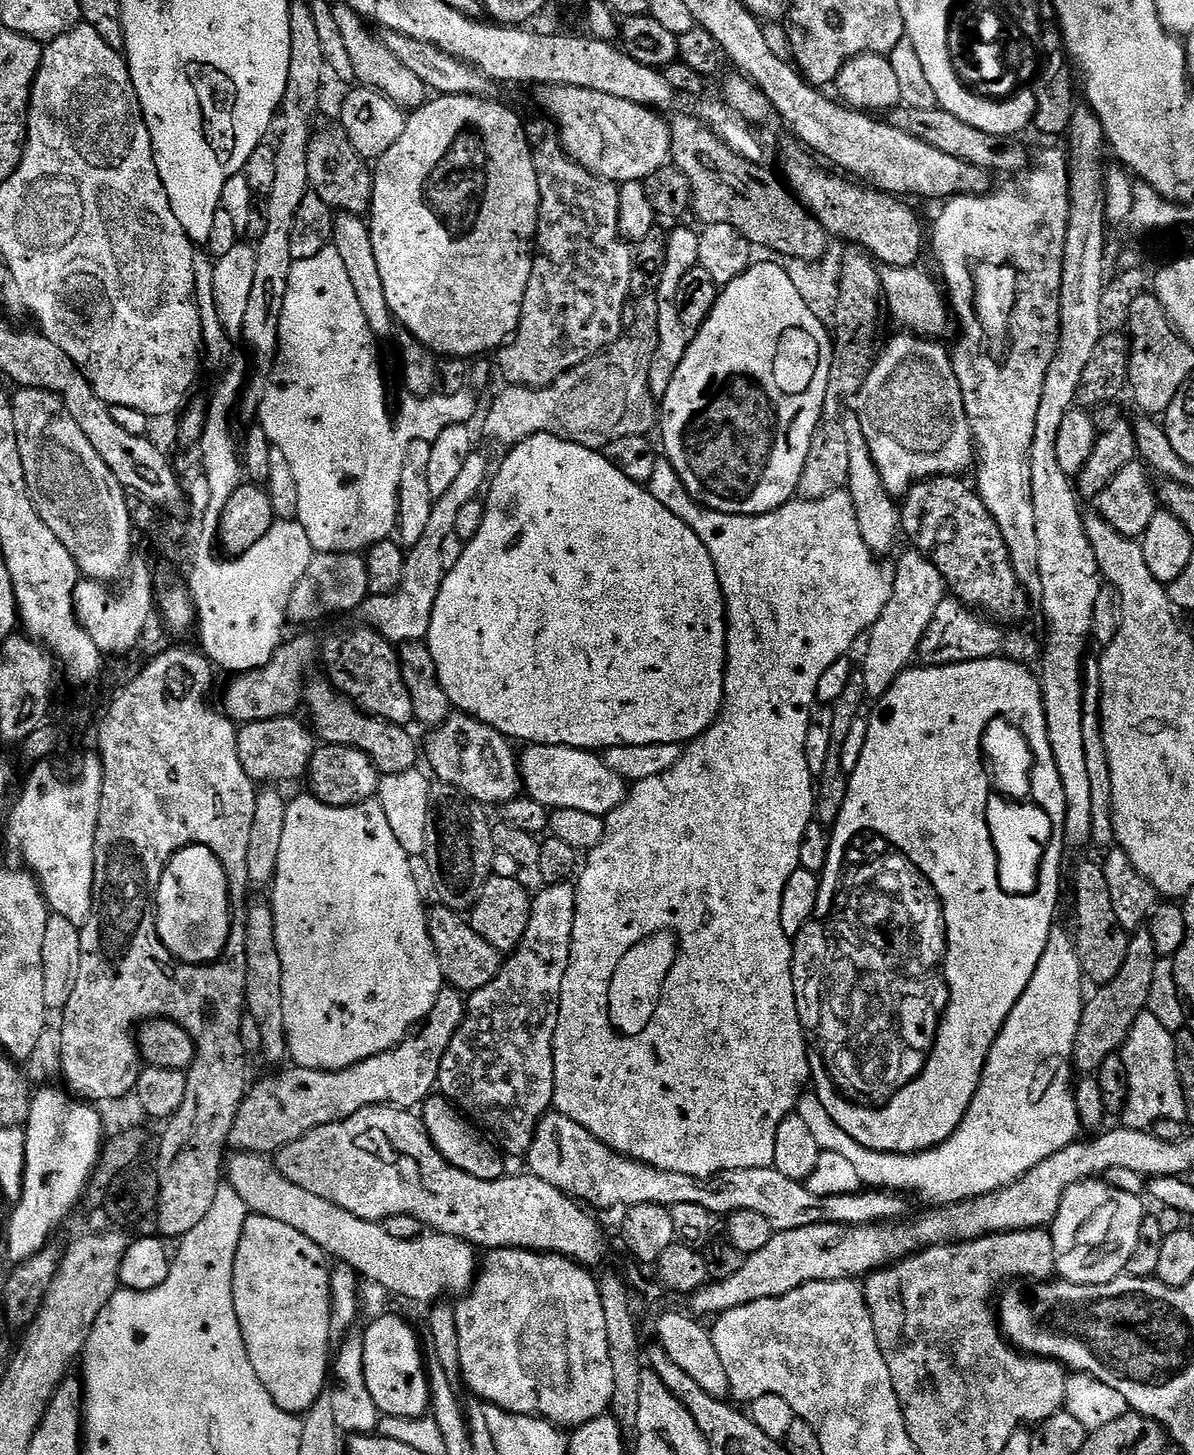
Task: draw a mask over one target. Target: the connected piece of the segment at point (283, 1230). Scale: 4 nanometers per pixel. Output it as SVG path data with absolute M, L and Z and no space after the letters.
M249 1215L234 1260L232 1293L250 1362L262 1386L282 1410L307 1414L330 1380L328 1347L334 1331L326 1253L286 1222Z

